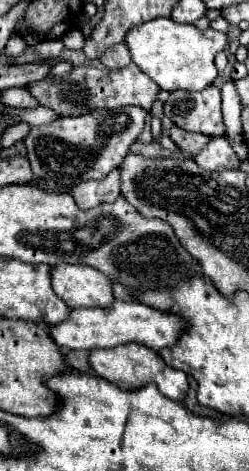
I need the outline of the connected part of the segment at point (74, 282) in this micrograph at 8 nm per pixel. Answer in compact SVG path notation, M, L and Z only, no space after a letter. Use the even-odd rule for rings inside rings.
M59 262L55 268L51 268L51 286L69 308L101 308L113 300L111 280L87 264Z

